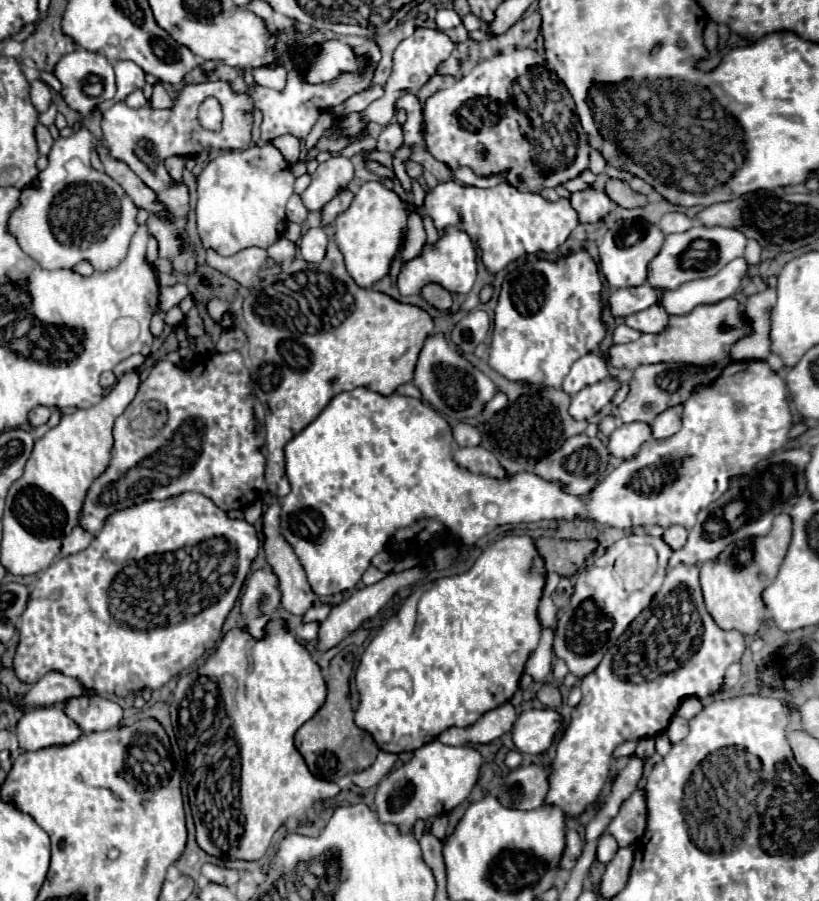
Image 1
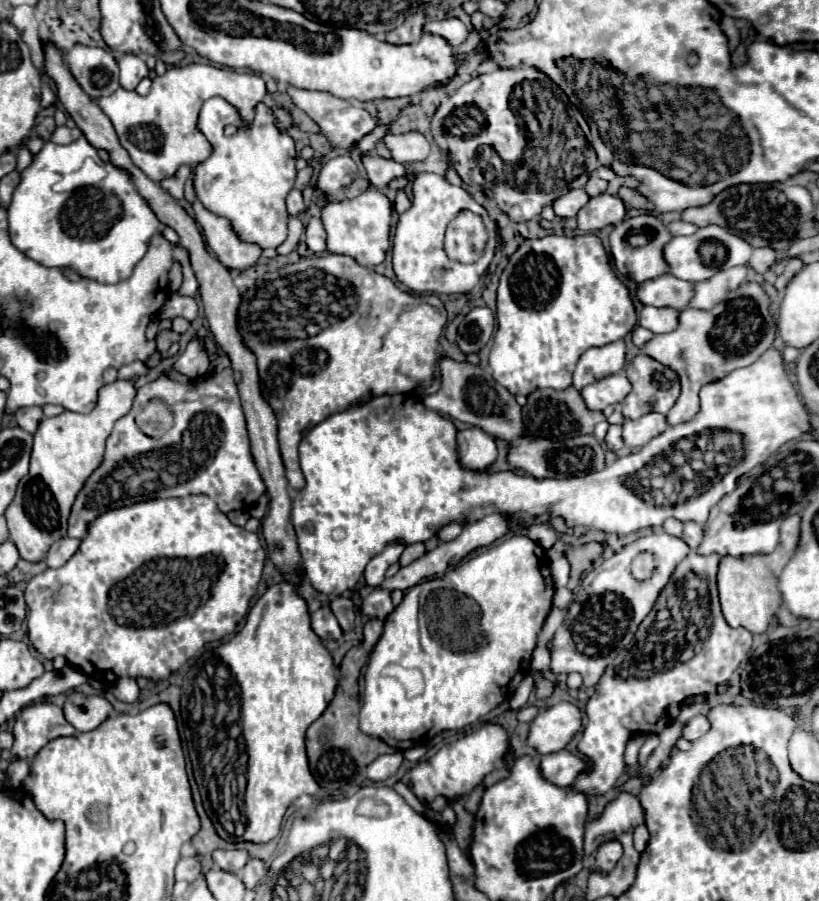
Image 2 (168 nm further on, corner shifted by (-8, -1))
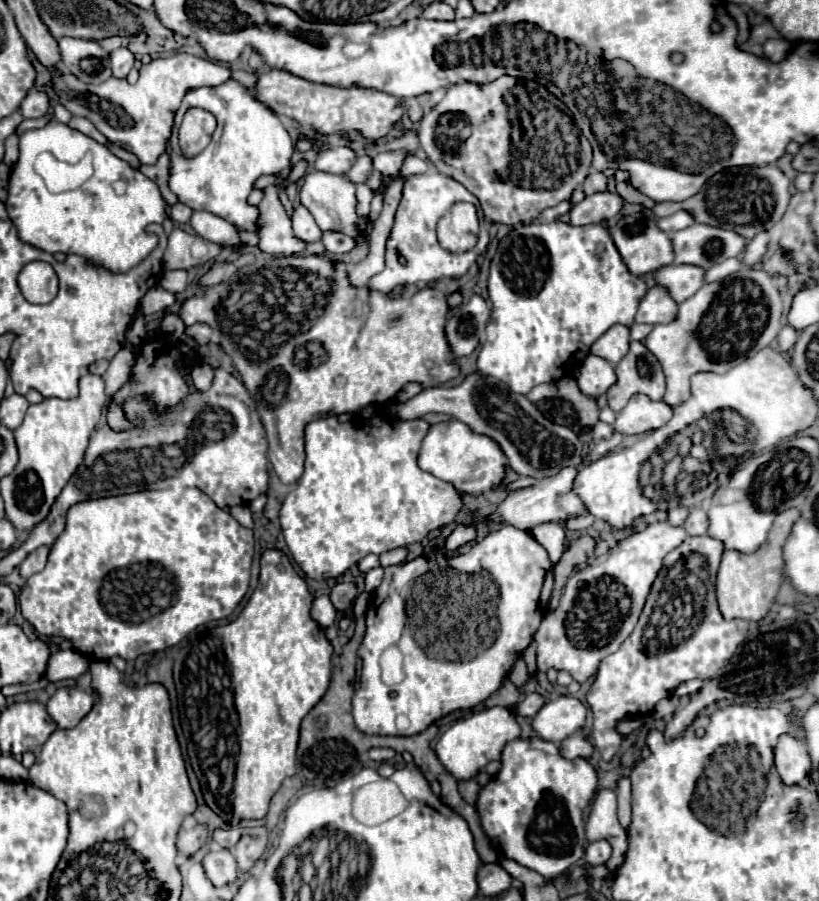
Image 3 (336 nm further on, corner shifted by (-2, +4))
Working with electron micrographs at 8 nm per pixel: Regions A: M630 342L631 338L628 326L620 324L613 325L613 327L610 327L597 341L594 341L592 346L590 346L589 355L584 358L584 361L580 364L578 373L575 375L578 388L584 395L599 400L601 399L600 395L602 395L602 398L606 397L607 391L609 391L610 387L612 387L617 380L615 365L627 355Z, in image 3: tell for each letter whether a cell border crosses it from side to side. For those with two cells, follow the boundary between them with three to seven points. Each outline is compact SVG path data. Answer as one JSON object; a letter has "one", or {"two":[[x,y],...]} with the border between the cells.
{"A":{"two":[[589,354],[601,356],[614,366]]}}

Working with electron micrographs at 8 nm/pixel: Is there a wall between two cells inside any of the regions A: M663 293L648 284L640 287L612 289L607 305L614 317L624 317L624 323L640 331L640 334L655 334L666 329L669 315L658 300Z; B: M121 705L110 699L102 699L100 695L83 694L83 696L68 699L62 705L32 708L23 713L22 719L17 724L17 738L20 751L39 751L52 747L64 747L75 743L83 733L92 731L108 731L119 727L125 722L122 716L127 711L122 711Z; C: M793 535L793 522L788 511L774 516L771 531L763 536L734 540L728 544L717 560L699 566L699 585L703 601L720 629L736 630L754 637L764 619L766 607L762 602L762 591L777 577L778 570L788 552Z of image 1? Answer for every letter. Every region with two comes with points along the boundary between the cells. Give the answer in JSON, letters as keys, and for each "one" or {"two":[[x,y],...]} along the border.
{"A":{"two":[[657,304],[651,304],[642,310],[629,314],[625,318]]},"B":{"two":[[62,705],[62,709],[83,732]]},"C":"one"}

